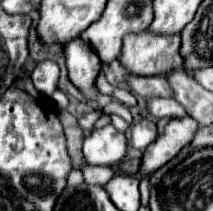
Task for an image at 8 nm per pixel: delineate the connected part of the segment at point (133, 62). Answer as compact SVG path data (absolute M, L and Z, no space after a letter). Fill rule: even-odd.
M150 30L126 34L120 62L132 74L168 74L184 64L184 58L180 56L180 34L160 36Z

